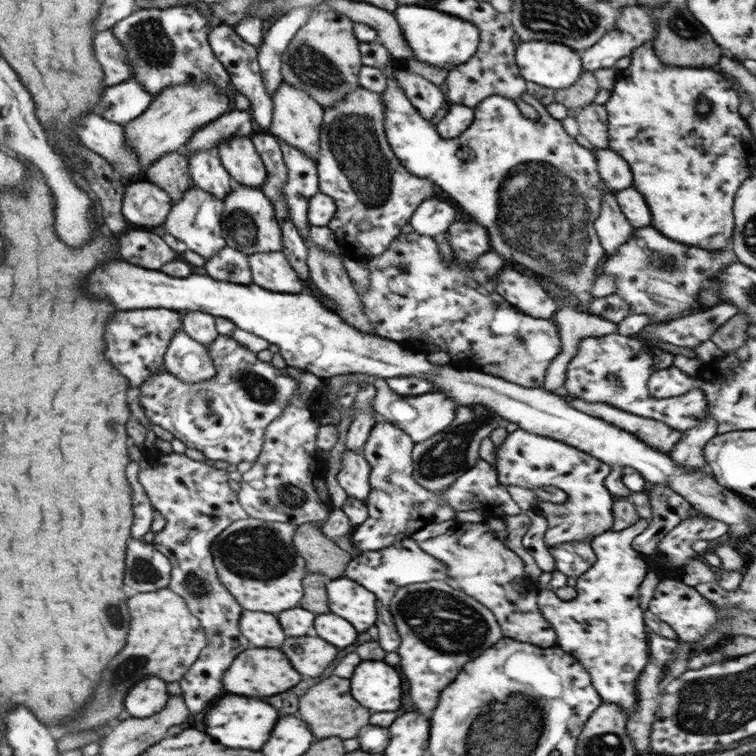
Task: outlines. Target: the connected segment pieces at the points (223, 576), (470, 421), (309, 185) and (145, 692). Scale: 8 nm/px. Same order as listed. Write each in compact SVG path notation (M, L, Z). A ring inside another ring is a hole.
M245 518L232 522L213 540L213 563L220 582L243 610L276 614L298 606L302 598L304 558L293 543L297 525Z
M483 404L458 406L455 420L450 426L413 446L411 460L415 481L432 492L447 490L459 476L466 474L478 462L482 439L489 437L495 428L507 423L504 418L491 412Z
M279 140L283 159L287 166L287 181L283 191L290 211L290 220L299 231L308 229L307 210L309 200L319 191L317 161L311 160L288 142Z
M150 675L137 682L125 698L125 713L129 717L148 718L162 712L169 700L167 682L158 675Z

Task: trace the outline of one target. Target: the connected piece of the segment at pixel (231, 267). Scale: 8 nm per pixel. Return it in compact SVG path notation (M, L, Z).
M228 246L205 262L206 275L221 282L250 285L252 275L246 255Z

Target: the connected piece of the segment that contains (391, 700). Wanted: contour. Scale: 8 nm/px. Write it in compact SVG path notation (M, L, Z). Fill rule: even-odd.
M362 662L350 682L352 696L374 712L396 712L402 704L400 674L386 662Z

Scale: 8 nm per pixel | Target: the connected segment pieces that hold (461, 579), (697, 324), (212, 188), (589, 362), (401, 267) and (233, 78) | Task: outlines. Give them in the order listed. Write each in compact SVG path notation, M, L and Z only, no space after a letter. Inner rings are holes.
M486 522L456 523L444 534L417 543L424 552L448 566L445 581L451 587L475 598L493 612L504 637L542 648L556 646L557 634L537 604L540 589L526 576L520 556L509 549Z
M719 302L718 305L700 313L692 313L668 323L651 323L646 328L650 329L658 340L676 344L676 346L695 348L698 344L710 339L717 328L738 312L739 310L732 303Z
M216 145L210 150L197 150L188 159L189 173L197 188L222 201L229 196L234 187L233 178L221 163Z
M607 334L606 336L587 336L578 343L578 352L566 368L565 386L562 391L566 397L581 398L586 402L605 402L618 410L636 414L644 418L653 418L664 422L670 428L684 432L701 424L703 416L709 414L706 410L708 401L706 395L699 388L695 388L686 394L678 397L657 399L649 394L647 390L648 379L658 370L666 370L674 366L674 354L665 352L660 347L655 347L640 343L634 336L624 336L623 334Z
M412 231L406 235L400 234L394 242L391 242L388 250L380 254L377 258L366 261L365 266L367 266L369 270L370 284L366 286L366 290L357 290L357 294L359 296L359 302L361 302L361 311L367 316L375 334L401 344L405 343L414 349L423 350L426 354L435 352L448 353L450 358L452 358L452 363L455 365L475 368L482 373L503 378L508 382L513 382L514 384L526 388L540 388L543 386L548 366L561 352L559 328L556 322L552 322L550 319L534 318L520 312L515 306L510 305L500 294L498 294L498 292L496 292L496 286L494 286L495 275L498 273L499 268L506 266L506 263L494 250L482 254L482 256L476 260L476 264L474 264L472 268L460 269L459 266L453 264L453 260L448 264L444 263L442 254L440 254L440 250L438 250L434 238L418 235L418 233Z
M226 24L212 28L208 39L216 58L222 63L223 69L228 72L232 86L250 101L249 110L258 130L269 132L269 126L273 119L273 100L264 86L257 59L257 47L244 42L235 32L235 27Z

